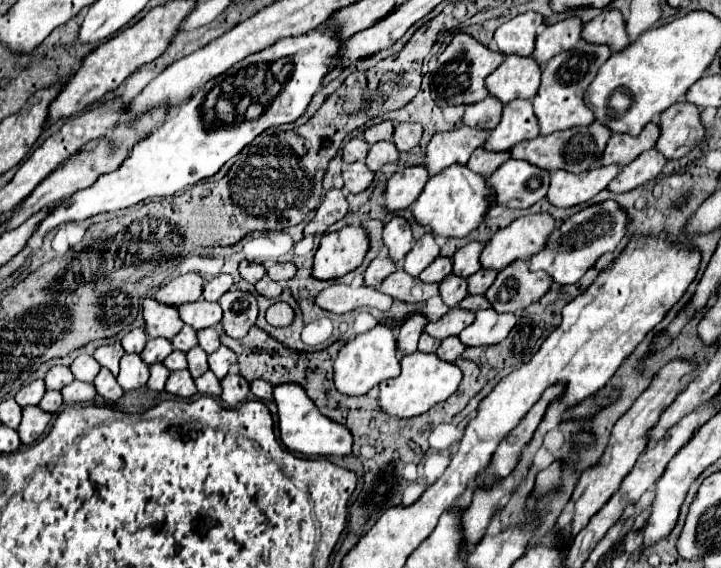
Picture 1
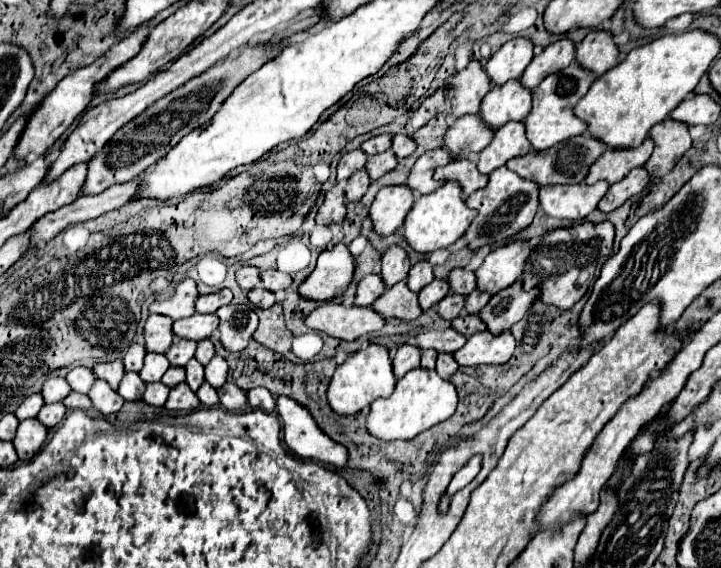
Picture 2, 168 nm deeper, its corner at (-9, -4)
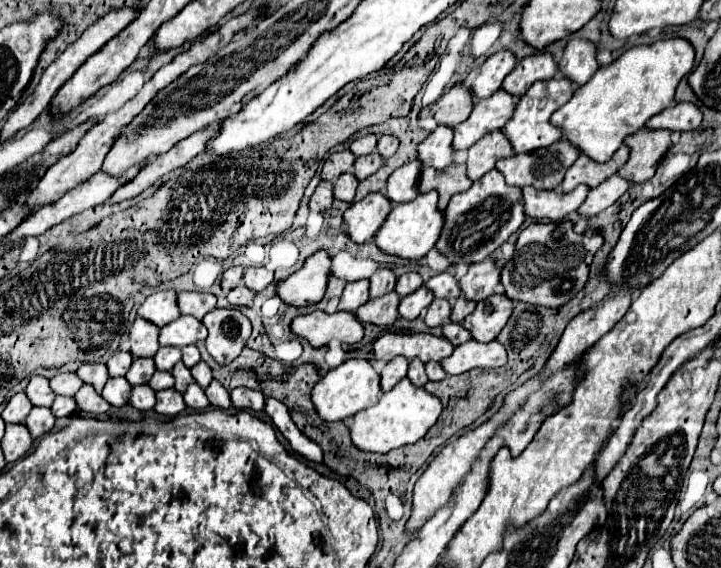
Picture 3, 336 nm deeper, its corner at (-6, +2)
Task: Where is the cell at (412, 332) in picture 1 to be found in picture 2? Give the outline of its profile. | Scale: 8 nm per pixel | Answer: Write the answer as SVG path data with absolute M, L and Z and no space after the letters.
M400 345L396 351L396 357L392 361L392 367L396 371L396 377L402 377L414 367L420 367L420 347L416 345Z

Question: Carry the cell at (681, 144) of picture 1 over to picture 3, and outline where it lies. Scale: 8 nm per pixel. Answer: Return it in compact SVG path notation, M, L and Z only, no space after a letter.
M641 129L635 135L625 139L629 147L629 161L617 171L617 175L625 177L629 183L643 183L655 175L657 163L671 147L671 131L651 131Z

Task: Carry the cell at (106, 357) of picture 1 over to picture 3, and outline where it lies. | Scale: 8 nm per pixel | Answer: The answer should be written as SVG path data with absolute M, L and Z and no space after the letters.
M85 363L77 369L77 377L87 383L93 385L93 389L99 393L103 389L103 385L107 383L109 375L107 375L107 367L101 363Z

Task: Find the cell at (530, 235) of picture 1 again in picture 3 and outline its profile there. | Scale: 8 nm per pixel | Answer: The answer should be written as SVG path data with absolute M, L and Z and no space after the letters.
M489 259L469 265L467 275L459 279L463 297L469 301L483 301L485 297L493 295L493 289L499 285L499 273L501 269Z

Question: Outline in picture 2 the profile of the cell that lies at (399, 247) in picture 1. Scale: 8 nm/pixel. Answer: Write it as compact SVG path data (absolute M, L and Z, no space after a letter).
M392 245L386 249L386 253L382 255L382 281L390 287L402 279L408 277L410 271L410 259L406 249L402 249L400 245Z

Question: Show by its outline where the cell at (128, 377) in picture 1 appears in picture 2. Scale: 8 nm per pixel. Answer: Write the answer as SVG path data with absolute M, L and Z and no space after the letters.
M126 373L120 387L118 387L118 393L126 399L126 401L138 401L140 395L144 395L144 387L146 383L140 379L138 373Z

